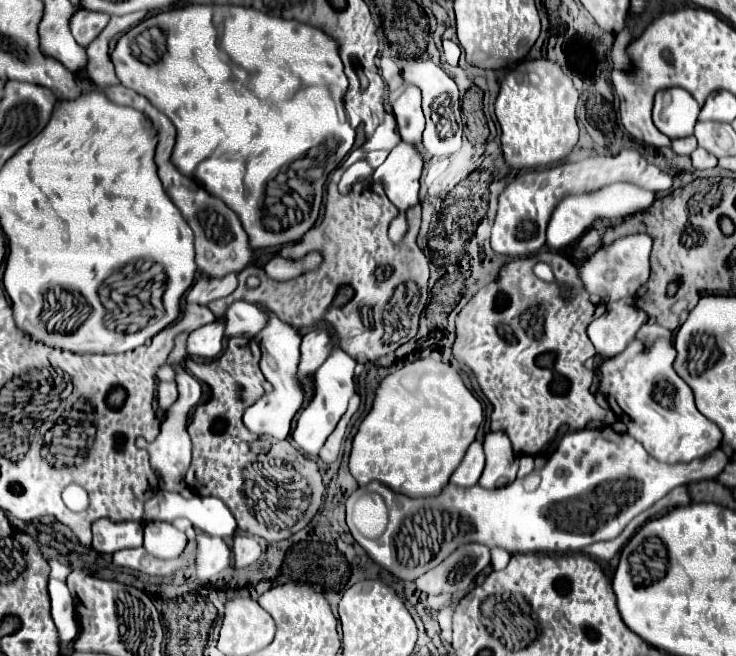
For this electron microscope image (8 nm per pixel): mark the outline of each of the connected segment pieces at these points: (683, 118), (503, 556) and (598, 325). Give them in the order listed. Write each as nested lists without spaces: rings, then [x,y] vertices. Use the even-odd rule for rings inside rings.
[[[665,89],[655,95],[653,123],[669,139],[693,135],[701,107],[685,89]]]
[[[501,547],[491,549],[491,569],[493,569],[493,571],[505,569],[507,563],[509,563],[509,557],[511,557],[511,555],[509,555],[505,549],[501,549]]]
[[[621,299],[607,303],[607,311],[589,325],[587,335],[599,355],[613,357],[625,351],[645,321],[647,315],[637,309],[631,299]]]

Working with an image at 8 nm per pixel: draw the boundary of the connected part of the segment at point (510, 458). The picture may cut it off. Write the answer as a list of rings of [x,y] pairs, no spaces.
[[[501,431],[489,433],[483,445],[485,445],[485,455],[487,455],[487,465],[479,479],[479,485],[485,489],[497,489],[497,487],[511,485],[517,477],[519,461],[513,455],[509,437]]]

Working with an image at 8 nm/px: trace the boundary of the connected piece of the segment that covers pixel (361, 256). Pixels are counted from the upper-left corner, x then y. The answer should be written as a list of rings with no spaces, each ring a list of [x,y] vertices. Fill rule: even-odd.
[[[371,181],[357,183],[349,195],[341,195],[335,183],[327,187],[327,205],[323,221],[313,227],[297,245],[285,245],[285,251],[291,257],[305,257],[311,251],[321,253],[323,261],[313,271],[301,273],[289,281],[273,281],[265,277],[261,267],[249,265],[239,273],[239,287],[225,299],[213,301],[209,309],[217,319],[223,319],[227,307],[233,301],[263,301],[277,317],[289,323],[295,329],[313,327],[321,323],[329,323],[335,329],[339,339],[339,347],[351,355],[357,363],[377,361],[379,357],[389,353],[389,345],[383,343],[385,323],[383,309],[391,299],[397,285],[407,283],[411,277],[417,277],[417,285],[425,287],[429,281],[429,263],[423,251],[417,247],[417,233],[421,225],[421,207],[413,207],[407,211],[409,229],[403,241],[393,243],[387,235],[387,225],[399,215],[399,209],[385,197],[377,195],[371,189]],[[249,275],[257,275],[261,285],[257,289],[249,289],[245,285]],[[349,287],[353,291],[351,299],[343,305],[335,305],[335,297],[339,289]]]

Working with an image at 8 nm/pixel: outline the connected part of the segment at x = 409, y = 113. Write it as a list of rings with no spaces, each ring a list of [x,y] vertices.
[[[409,85],[401,97],[393,103],[393,115],[397,119],[397,127],[401,133],[401,139],[419,145],[425,129],[425,117],[421,111],[421,91],[413,85]]]

